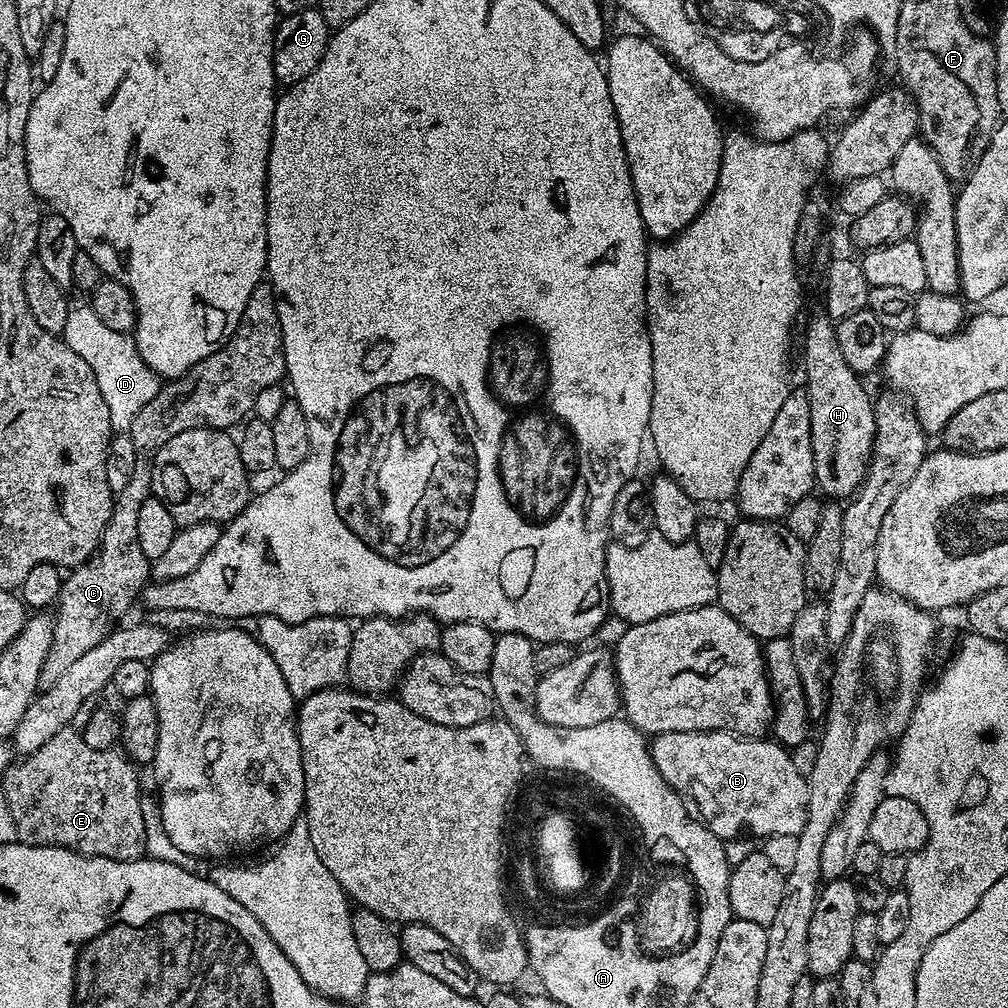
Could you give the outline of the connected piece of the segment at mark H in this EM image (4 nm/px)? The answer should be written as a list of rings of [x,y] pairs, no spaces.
[[[819,314],[808,324],[808,329],[804,332],[804,384],[803,391],[808,394],[810,402],[810,446],[814,450],[814,474],[816,475],[815,487],[819,489],[825,497],[831,498],[836,502],[844,502],[855,496],[860,489],[860,483],[864,481],[864,475],[868,473],[868,463],[872,457],[872,443],[874,442],[874,430],[876,429],[876,410],[874,407],[873,397],[868,397],[868,392],[864,389],[861,377],[854,370],[850,370],[850,366],[846,366],[846,358],[842,358],[842,350],[838,350],[838,338],[836,337],[836,325],[829,320],[827,315]]]

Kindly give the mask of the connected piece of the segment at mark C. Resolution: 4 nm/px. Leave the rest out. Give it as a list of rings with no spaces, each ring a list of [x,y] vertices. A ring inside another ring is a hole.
[[[261,282],[254,286],[254,294],[250,294],[250,302],[246,302],[246,310],[231,338],[186,374],[169,379],[138,410],[130,433],[136,451],[134,475],[122,491],[115,493],[110,522],[106,522],[96,555],[64,576],[60,598],[54,605],[56,616],[52,620],[50,650],[41,670],[41,689],[54,686],[77,658],[82,658],[86,650],[94,650],[102,638],[111,634],[150,583],[150,562],[138,543],[138,514],[142,502],[150,499],[152,460],[156,451],[186,430],[235,429],[251,413],[258,393],[266,390],[266,386],[280,384],[285,376],[284,339],[276,295],[271,283]]]

